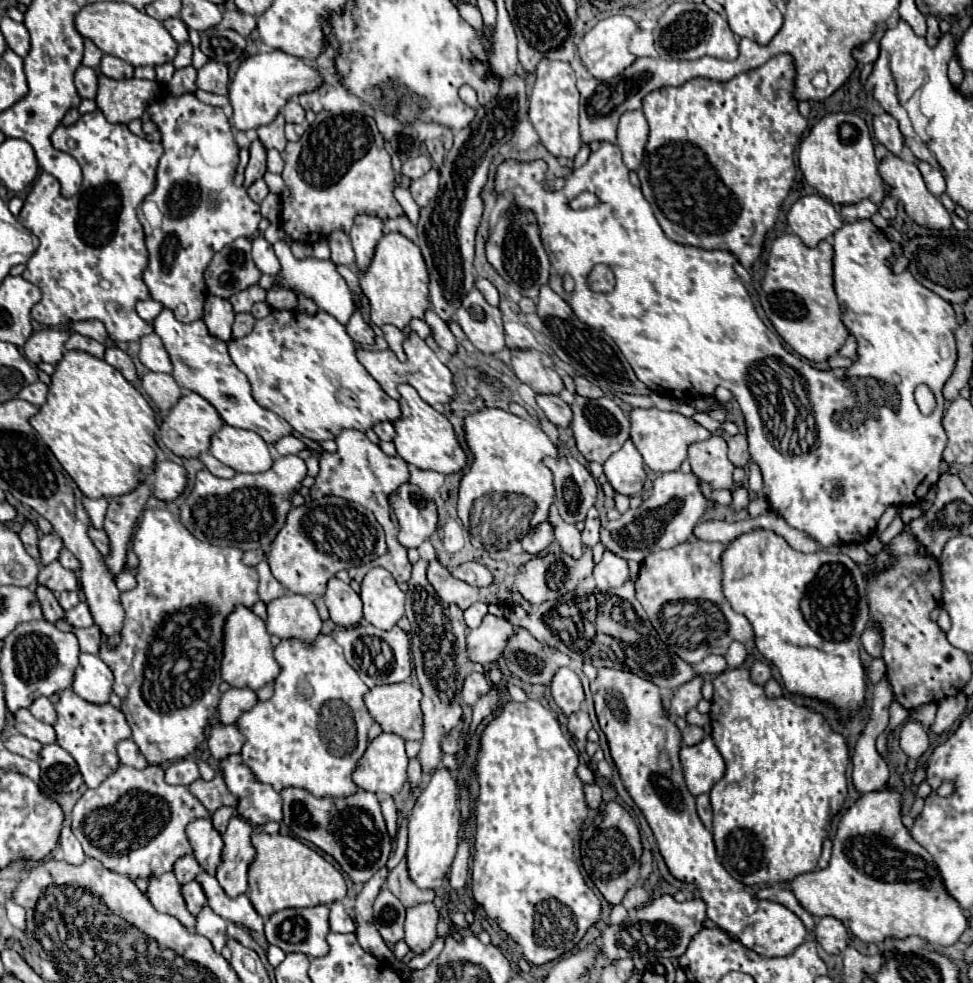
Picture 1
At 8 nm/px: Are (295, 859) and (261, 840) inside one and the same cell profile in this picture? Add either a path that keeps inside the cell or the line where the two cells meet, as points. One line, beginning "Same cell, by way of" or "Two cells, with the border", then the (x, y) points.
Same cell, by way of (282, 840)

